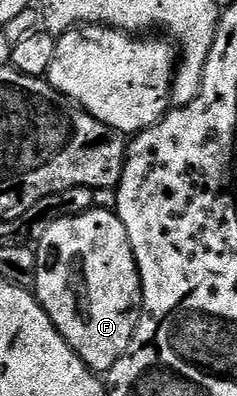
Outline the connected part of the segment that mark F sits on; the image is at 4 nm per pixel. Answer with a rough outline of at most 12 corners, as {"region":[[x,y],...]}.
{"region":[[111,208],[50,223],[34,296],[93,374],[144,306]]}

